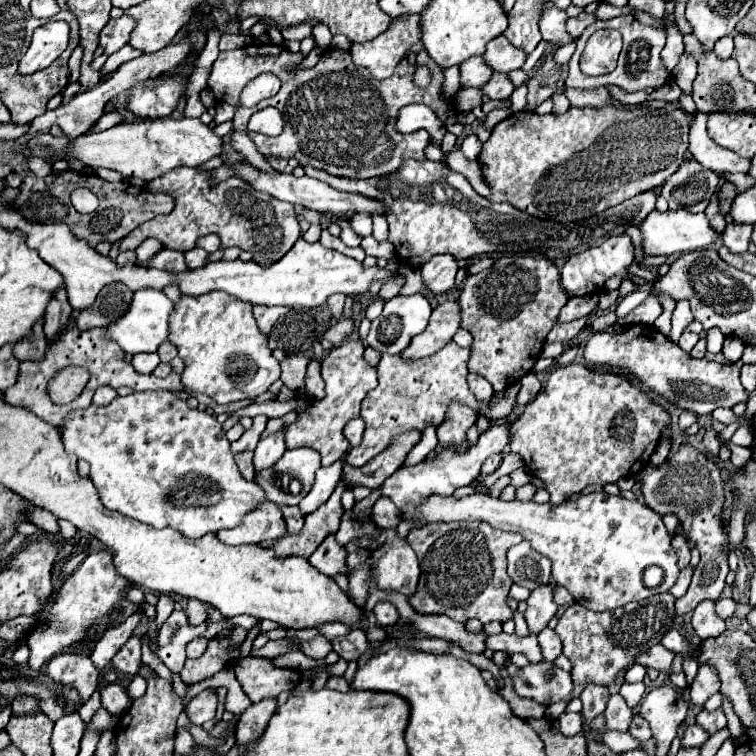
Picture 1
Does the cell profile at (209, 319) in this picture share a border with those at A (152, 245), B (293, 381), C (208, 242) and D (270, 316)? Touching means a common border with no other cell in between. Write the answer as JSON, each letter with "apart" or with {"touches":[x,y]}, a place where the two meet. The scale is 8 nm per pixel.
{"A":"apart","B":{"touches":[280,370]},"C":"apart","D":{"touches":[256,322]}}

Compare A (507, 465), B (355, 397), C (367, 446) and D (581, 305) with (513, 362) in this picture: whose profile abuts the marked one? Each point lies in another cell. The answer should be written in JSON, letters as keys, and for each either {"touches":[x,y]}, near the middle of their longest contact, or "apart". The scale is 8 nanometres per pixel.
{"A":"apart","B":"apart","C":{"touches":[468,360]},"D":{"touches":[561,309]}}

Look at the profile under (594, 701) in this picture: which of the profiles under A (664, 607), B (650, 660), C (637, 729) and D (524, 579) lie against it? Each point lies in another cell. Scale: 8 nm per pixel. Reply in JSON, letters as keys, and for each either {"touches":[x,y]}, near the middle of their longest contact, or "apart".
{"A":{"touches":[592,683]},"B":"apart","C":"apart","D":"apart"}

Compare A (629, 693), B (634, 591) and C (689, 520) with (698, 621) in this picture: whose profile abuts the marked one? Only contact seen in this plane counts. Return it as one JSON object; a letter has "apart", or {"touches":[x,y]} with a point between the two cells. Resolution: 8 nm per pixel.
{"A":"apart","B":"apart","C":{"touches":[702,601]}}

